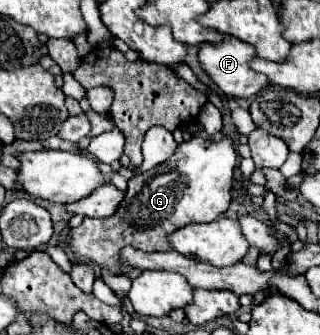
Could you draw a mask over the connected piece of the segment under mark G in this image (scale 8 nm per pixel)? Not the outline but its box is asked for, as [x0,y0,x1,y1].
[66,136,236,274]

